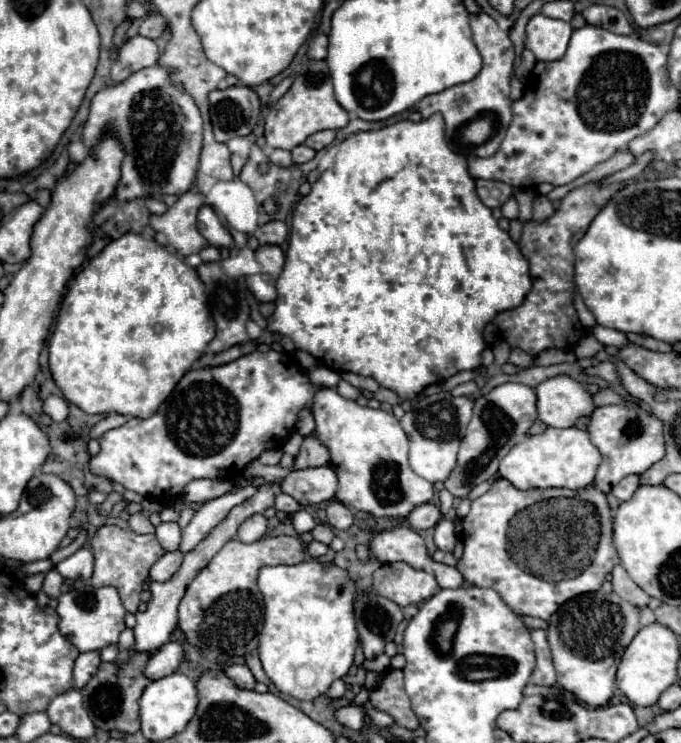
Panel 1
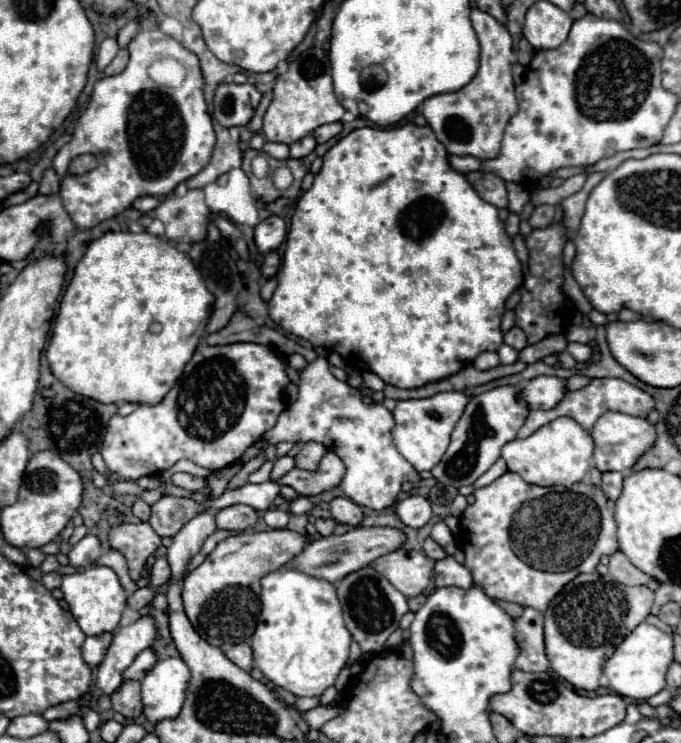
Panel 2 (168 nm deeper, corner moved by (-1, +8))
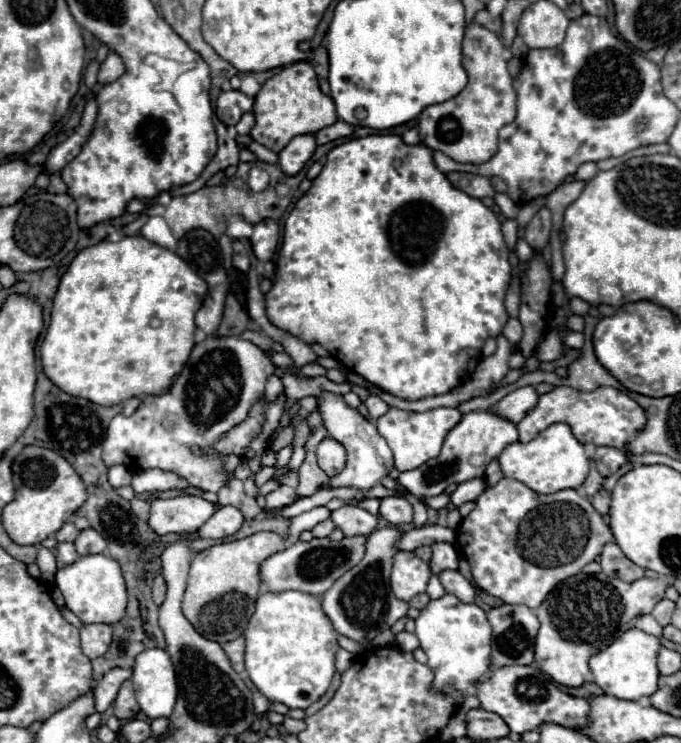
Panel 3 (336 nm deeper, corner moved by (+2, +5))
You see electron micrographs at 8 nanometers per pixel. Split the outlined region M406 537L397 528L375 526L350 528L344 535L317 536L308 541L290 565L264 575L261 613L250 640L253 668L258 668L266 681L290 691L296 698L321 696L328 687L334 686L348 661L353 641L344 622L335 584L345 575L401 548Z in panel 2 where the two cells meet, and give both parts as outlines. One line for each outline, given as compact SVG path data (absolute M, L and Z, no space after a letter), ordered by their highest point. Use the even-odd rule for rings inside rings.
M357 526L350 528L344 535L330 534L326 537L317 536L310 539L302 553L291 561L290 566L308 575L318 577L318 579L325 579L336 584L345 575L359 571L363 567L371 565L380 556L401 548L407 540L406 537L406 534L397 528Z
M287 565L262 577L260 600L261 613L250 640L253 668L258 668L266 681L290 691L296 698L321 696L328 687L335 685L336 677L348 661L353 641L344 622L335 584Z

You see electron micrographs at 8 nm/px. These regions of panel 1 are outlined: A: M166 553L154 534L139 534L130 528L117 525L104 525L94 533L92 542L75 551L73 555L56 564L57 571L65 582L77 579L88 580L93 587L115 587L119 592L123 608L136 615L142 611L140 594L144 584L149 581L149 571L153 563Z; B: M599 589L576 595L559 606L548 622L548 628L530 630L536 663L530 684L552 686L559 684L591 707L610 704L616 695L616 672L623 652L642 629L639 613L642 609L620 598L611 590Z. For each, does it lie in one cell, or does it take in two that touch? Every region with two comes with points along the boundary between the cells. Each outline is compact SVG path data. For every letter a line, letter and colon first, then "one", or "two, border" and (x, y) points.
A: two, border (89, 545), (93, 556), (93, 571), (89, 580)
B: two, border (546, 629), (546, 641), (554, 666), (556, 683)

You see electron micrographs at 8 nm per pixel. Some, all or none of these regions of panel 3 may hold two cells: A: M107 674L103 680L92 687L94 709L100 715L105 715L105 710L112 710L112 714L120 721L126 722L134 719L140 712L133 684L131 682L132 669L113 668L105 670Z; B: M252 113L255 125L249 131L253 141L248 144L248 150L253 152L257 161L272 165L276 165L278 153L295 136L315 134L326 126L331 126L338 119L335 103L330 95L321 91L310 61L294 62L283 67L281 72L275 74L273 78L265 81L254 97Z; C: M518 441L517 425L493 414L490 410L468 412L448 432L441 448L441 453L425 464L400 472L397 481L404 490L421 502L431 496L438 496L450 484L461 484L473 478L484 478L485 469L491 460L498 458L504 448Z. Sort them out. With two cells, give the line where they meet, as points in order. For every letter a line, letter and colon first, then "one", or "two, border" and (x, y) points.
A: two, border (129, 679), (126, 679), (119, 686), (111, 703), (111, 709)
B: two, border (253, 141), (257, 141), (277, 153)
C: one

